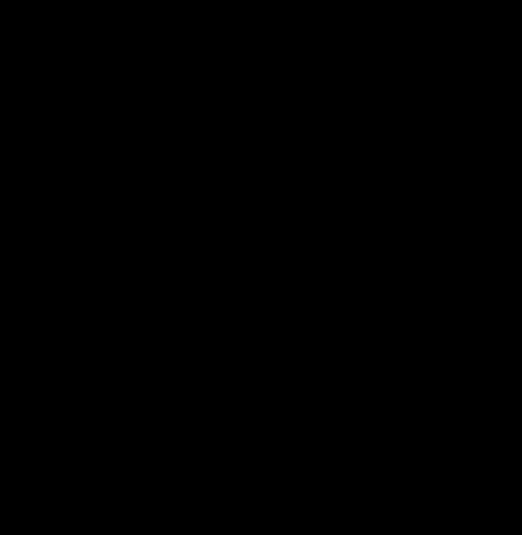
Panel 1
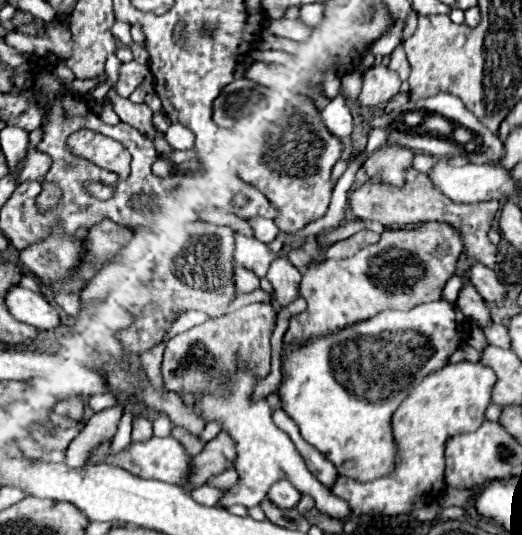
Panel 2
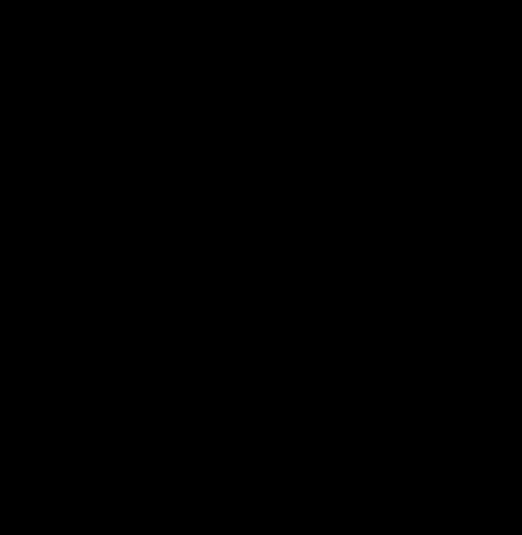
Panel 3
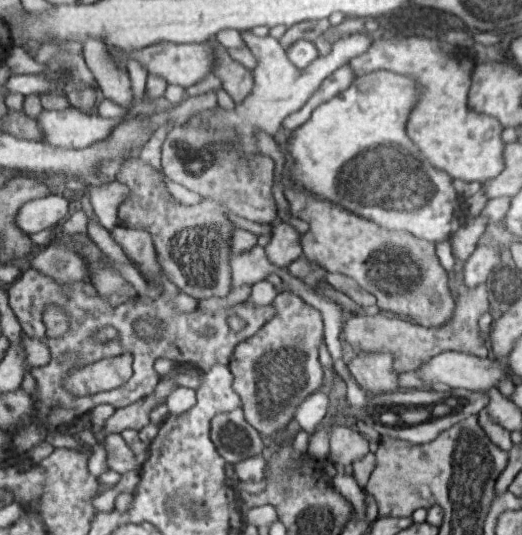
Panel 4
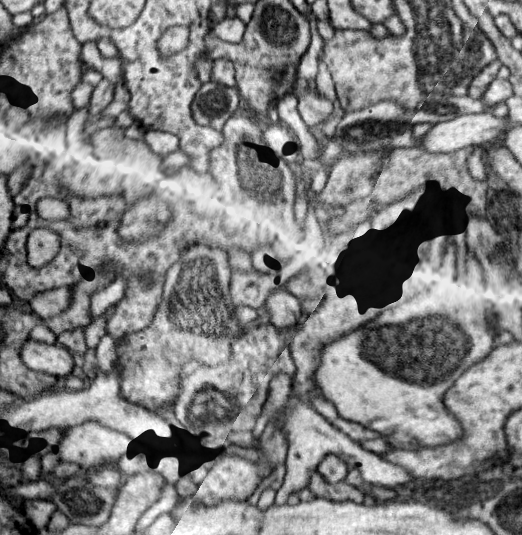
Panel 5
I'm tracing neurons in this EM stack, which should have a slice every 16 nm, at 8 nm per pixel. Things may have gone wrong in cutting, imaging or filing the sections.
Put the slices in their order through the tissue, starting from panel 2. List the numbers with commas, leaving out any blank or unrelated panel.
2, 4, 5

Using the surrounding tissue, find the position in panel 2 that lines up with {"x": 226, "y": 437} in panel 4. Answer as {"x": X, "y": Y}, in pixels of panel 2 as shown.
{"x": 232, "y": 103}

